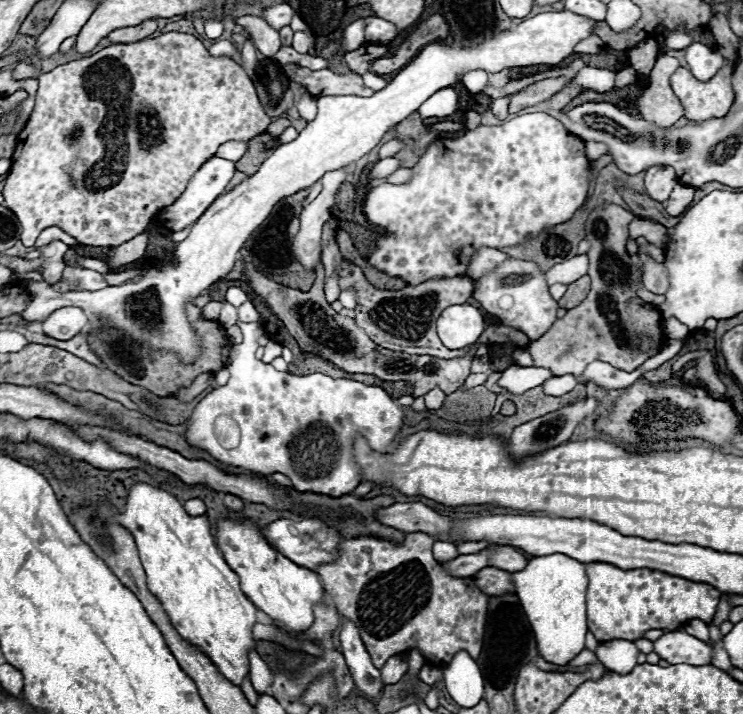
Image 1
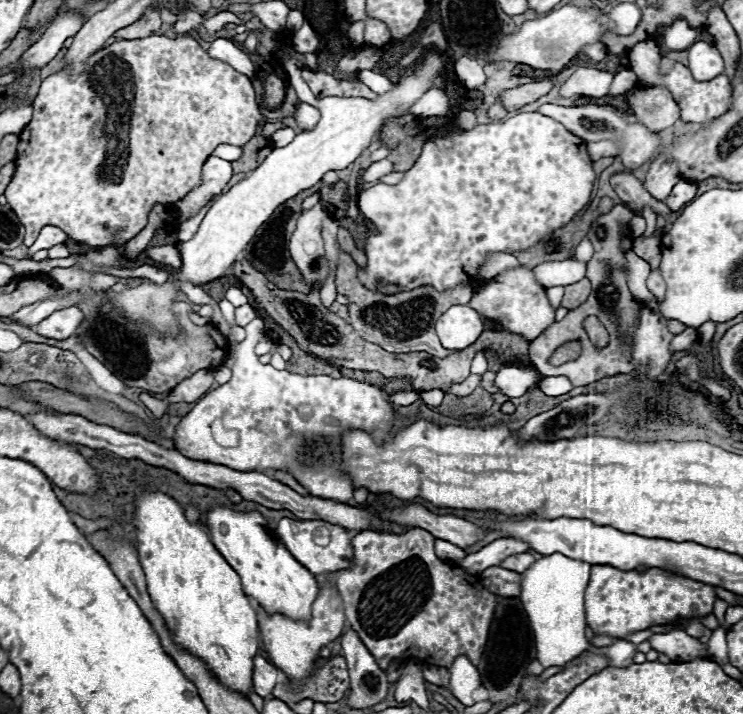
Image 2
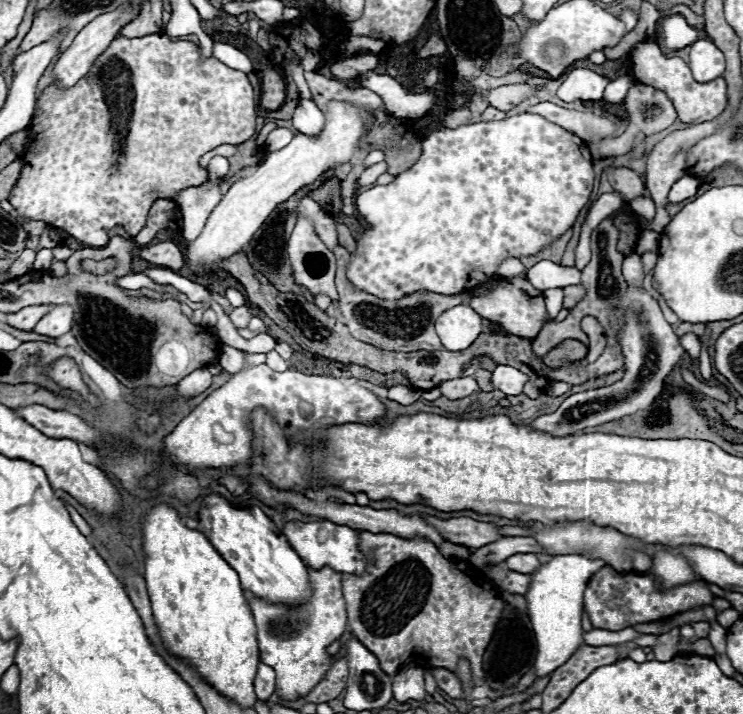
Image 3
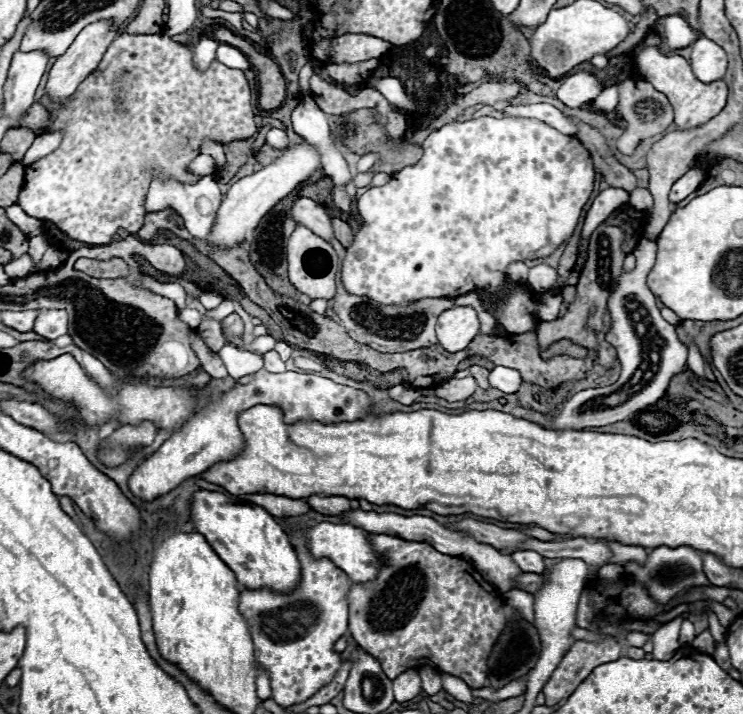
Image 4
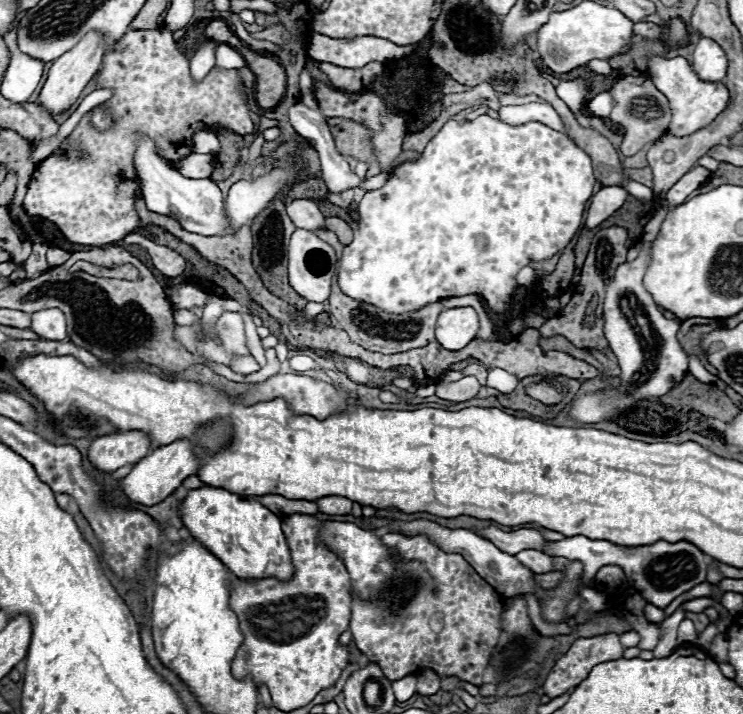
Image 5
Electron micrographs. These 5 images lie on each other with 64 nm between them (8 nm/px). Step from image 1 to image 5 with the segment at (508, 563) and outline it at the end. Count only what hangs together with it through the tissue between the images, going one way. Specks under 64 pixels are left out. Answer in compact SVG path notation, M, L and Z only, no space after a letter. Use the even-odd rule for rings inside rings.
M522 550L516 554L518 562L522 562L522 566L526 566L528 570L532 570L534 574L544 574L544 572L552 572L552 558L540 550Z

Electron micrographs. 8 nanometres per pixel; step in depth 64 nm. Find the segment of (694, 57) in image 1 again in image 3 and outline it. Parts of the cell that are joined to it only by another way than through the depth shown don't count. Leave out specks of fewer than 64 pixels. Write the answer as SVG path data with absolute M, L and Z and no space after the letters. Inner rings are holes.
M696 40L690 46L688 64L698 82L710 82L724 74L724 54L710 40Z

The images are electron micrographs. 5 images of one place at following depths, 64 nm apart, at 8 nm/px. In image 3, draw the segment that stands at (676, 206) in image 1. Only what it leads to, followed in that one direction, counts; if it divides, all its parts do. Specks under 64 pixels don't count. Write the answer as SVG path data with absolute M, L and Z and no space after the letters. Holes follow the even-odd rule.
M682 176L670 190L670 196L668 196L668 202L670 204L678 204L682 200L688 200L692 198L696 192L698 192L698 186L700 186L700 178L696 176Z

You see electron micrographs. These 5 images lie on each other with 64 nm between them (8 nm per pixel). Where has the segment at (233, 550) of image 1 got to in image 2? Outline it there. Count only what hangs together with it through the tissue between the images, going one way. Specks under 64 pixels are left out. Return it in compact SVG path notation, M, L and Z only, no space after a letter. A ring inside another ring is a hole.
M214 506L206 514L206 524L218 552L242 578L246 596L254 598L268 614L282 614L296 622L310 618L310 606L318 598L320 590L316 576L296 562L290 552L272 538L266 528L266 520L258 512L242 514L226 506Z

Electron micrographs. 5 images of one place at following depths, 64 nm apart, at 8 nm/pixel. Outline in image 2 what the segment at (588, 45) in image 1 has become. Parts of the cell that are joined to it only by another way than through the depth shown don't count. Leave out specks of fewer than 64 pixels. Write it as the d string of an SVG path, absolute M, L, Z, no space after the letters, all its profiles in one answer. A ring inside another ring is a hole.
M594 42L590 46L584 46L582 52L588 54L592 60L602 60L606 56L606 46L602 42Z

